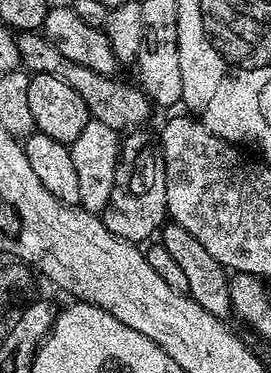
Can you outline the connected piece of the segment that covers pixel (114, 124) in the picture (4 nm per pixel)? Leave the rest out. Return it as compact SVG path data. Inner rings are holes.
M17 32L16 42L20 48L21 66L29 74L54 75L58 79L70 83L70 87L74 87L74 91L78 91L78 95L82 95L82 103L86 103L91 120L106 123L106 127L117 131L136 131L147 126L144 124L147 123L148 116L154 112L154 106L139 84L127 85L124 81L114 81L116 79L107 73L90 71L90 67L82 67L78 63L74 63L74 59L66 59L66 55L62 55L46 40L43 32Z

